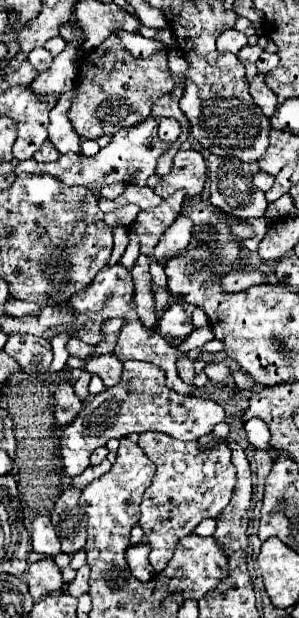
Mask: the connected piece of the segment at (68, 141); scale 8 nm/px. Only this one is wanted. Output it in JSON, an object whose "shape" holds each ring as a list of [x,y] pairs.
{"shape":[[[74,90],[61,94],[57,106],[55,106],[55,108],[51,110],[51,114],[49,114],[49,140],[53,142],[53,146],[55,146],[61,154],[67,154],[67,152],[81,154],[79,134],[73,130],[71,120],[69,120],[69,116],[67,116],[71,98],[75,95],[76,92]]]}

